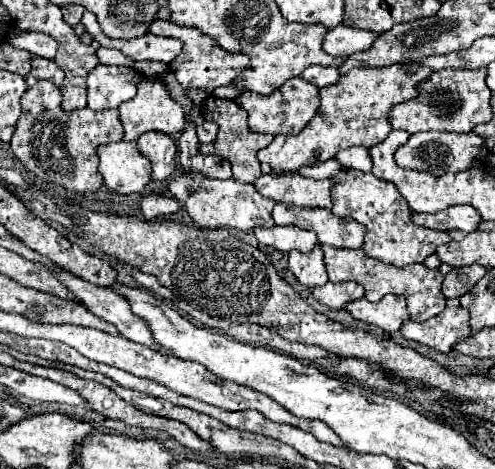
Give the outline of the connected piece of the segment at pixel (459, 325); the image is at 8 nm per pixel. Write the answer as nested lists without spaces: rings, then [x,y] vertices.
[[[461,306],[457,308],[445,308],[441,314],[425,320],[425,322],[413,322],[407,320],[401,326],[401,334],[407,340],[425,344],[439,352],[449,352],[457,342],[469,338],[469,312]]]

